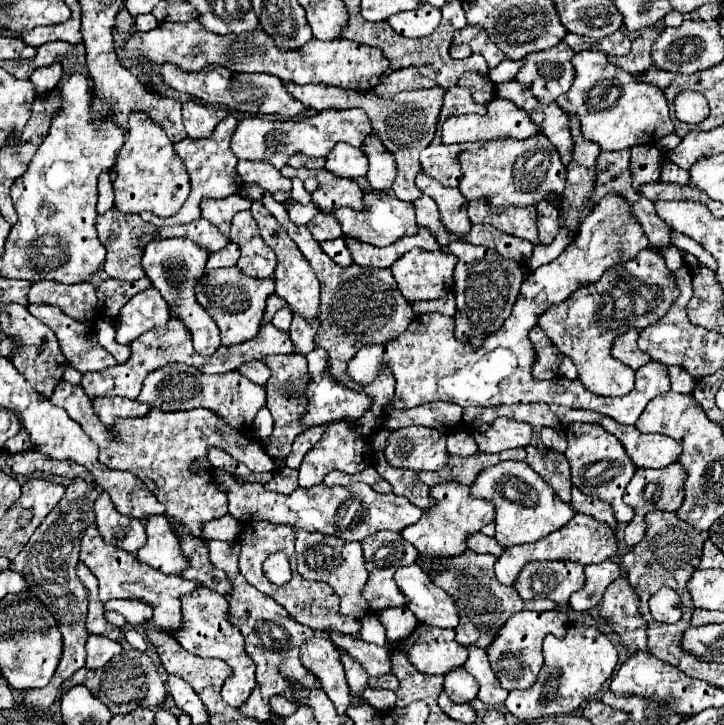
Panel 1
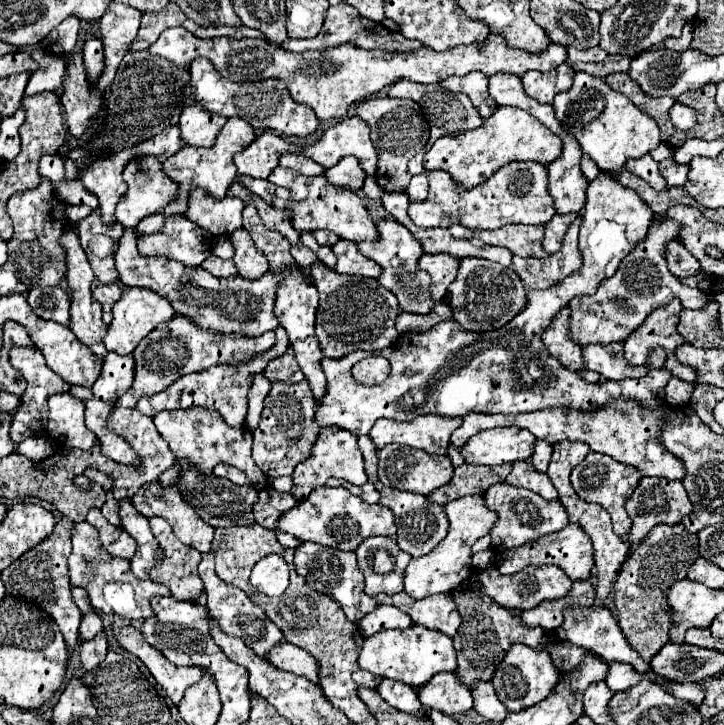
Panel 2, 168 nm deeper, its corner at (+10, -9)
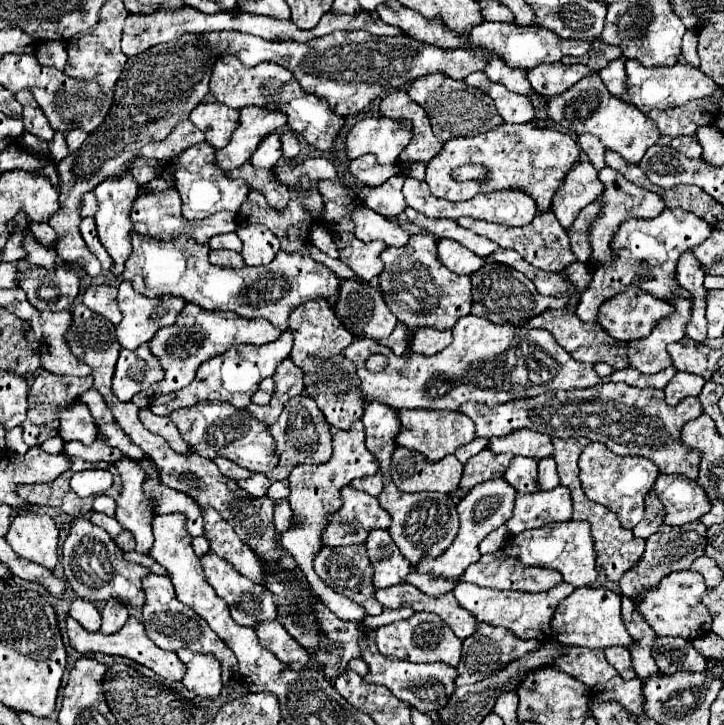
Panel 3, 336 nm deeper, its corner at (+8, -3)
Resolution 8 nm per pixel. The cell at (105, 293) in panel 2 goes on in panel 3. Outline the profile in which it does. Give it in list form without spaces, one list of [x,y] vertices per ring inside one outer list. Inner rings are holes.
[[[89,286],[83,294],[83,304],[107,318],[113,324],[121,322],[121,312],[117,308],[117,288],[115,286]]]

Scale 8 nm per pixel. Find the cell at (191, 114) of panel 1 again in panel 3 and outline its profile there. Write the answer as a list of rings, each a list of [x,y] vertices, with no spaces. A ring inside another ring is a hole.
[[[201,102],[191,112],[189,120],[201,132],[205,132],[205,138],[211,146],[223,148],[227,146],[231,132],[235,130],[239,122],[239,110],[231,110],[229,106],[219,102]]]

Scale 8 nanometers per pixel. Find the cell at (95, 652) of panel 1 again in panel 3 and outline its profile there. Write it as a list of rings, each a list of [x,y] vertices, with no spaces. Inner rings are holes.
[[[109,600],[101,612],[103,616],[103,624],[101,624],[101,632],[103,634],[115,634],[129,618],[129,608],[123,602],[117,600]]]

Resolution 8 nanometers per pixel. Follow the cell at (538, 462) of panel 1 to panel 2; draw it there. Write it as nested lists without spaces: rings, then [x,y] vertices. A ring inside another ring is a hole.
[[[527,460],[513,464],[513,470],[505,482],[511,486],[517,486],[517,488],[527,488],[527,490],[543,496],[545,500],[557,500],[557,490],[553,488],[549,476],[547,474],[541,476],[533,468],[533,464],[529,464]]]

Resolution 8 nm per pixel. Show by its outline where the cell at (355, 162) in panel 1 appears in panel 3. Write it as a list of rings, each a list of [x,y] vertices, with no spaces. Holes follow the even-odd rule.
[[[367,154],[367,156],[359,156],[359,158],[351,160],[349,162],[349,172],[359,184],[375,188],[375,186],[381,186],[387,178],[395,176],[397,166],[393,166],[393,164],[391,166],[381,166],[381,164],[377,164],[377,160],[371,154]]]

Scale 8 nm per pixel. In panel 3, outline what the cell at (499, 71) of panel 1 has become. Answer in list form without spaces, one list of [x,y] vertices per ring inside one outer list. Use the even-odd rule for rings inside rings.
[[[481,22],[471,30],[469,46],[463,50],[439,50],[437,46],[427,46],[425,42],[413,40],[409,36],[373,36],[369,32],[331,32],[327,36],[315,38],[305,44],[297,42],[271,42],[243,32],[209,32],[203,34],[207,48],[211,54],[233,54],[241,60],[243,66],[257,66],[261,62],[275,62],[297,78],[303,90],[309,94],[317,94],[327,100],[331,110],[339,116],[349,116],[363,110],[373,98],[383,96],[391,90],[405,88],[415,78],[443,72],[449,78],[463,80],[467,74],[483,70],[487,66],[487,58],[491,54],[503,58],[503,62],[511,68],[531,70],[539,64],[559,62],[563,56],[583,56],[589,52],[591,42],[579,40],[563,40],[557,38],[547,28],[541,26],[515,26],[505,22]],[[379,58],[379,62],[375,62]],[[371,60],[371,62],[369,62]]]

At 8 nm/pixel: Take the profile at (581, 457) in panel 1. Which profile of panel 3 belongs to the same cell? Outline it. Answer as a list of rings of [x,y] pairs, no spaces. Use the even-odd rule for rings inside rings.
[[[589,442],[585,446],[585,450],[581,452],[579,468],[581,468],[581,474],[579,474],[581,486],[589,500],[595,500],[595,502],[607,506],[611,512],[615,512],[617,518],[621,520],[623,528],[631,530],[633,526],[639,524],[639,520],[643,518],[643,512],[645,512],[645,496],[653,488],[653,482],[659,474],[657,466],[651,460],[639,458],[639,456],[623,458],[623,456],[613,454],[599,442]]]

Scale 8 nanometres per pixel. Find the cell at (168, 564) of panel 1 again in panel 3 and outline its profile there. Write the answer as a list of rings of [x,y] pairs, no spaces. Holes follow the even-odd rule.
[[[129,458],[115,462],[115,468],[119,470],[121,480],[123,480],[123,492],[117,500],[115,518],[119,520],[119,524],[125,530],[129,530],[135,536],[135,540],[137,540],[135,550],[139,554],[147,554],[153,546],[153,532],[151,532],[153,512],[151,512],[149,502],[143,496],[143,488],[141,488],[145,474]]]

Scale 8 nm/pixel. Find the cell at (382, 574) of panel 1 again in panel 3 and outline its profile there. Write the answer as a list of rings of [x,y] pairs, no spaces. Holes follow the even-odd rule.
[[[371,530],[365,548],[375,570],[373,574],[375,590],[397,586],[411,572],[411,564],[407,562],[407,558],[403,558],[401,550],[395,546],[387,530]]]

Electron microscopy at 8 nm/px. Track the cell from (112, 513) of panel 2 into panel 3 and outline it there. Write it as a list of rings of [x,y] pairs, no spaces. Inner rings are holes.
[[[97,496],[95,502],[93,502],[93,510],[95,512],[103,512],[107,516],[115,516],[115,510],[117,510],[117,504],[113,498],[107,498],[107,496]]]

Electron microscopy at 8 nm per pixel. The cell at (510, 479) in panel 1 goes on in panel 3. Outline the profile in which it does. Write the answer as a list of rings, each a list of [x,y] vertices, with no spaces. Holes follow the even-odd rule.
[[[557,486],[549,492],[517,494],[513,518],[505,522],[505,528],[511,536],[517,536],[529,528],[541,528],[551,522],[567,522],[571,520],[571,514],[571,496],[563,486]]]

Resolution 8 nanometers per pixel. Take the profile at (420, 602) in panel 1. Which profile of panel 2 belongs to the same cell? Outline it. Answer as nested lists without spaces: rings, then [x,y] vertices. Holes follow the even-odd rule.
[[[399,592],[393,596],[379,594],[377,602],[395,606],[407,612],[415,624],[421,624],[431,630],[439,630],[447,636],[455,636],[457,628],[461,626],[461,616],[457,612],[451,594],[433,594],[423,600],[413,600],[407,592]]]

